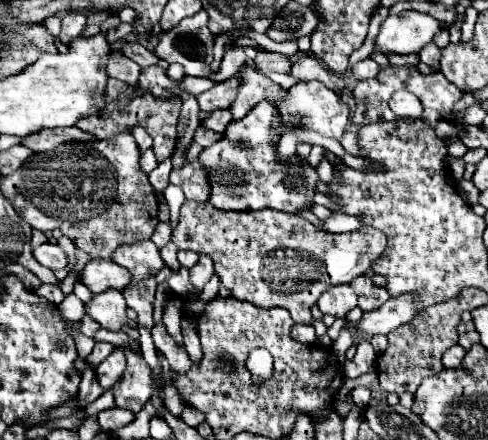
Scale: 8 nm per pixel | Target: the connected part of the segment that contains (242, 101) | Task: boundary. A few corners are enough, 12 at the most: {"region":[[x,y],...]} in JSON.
{"region":[[242,66],[244,80],[230,106],[242,120],[264,98],[278,108],[286,96],[282,86]]}

